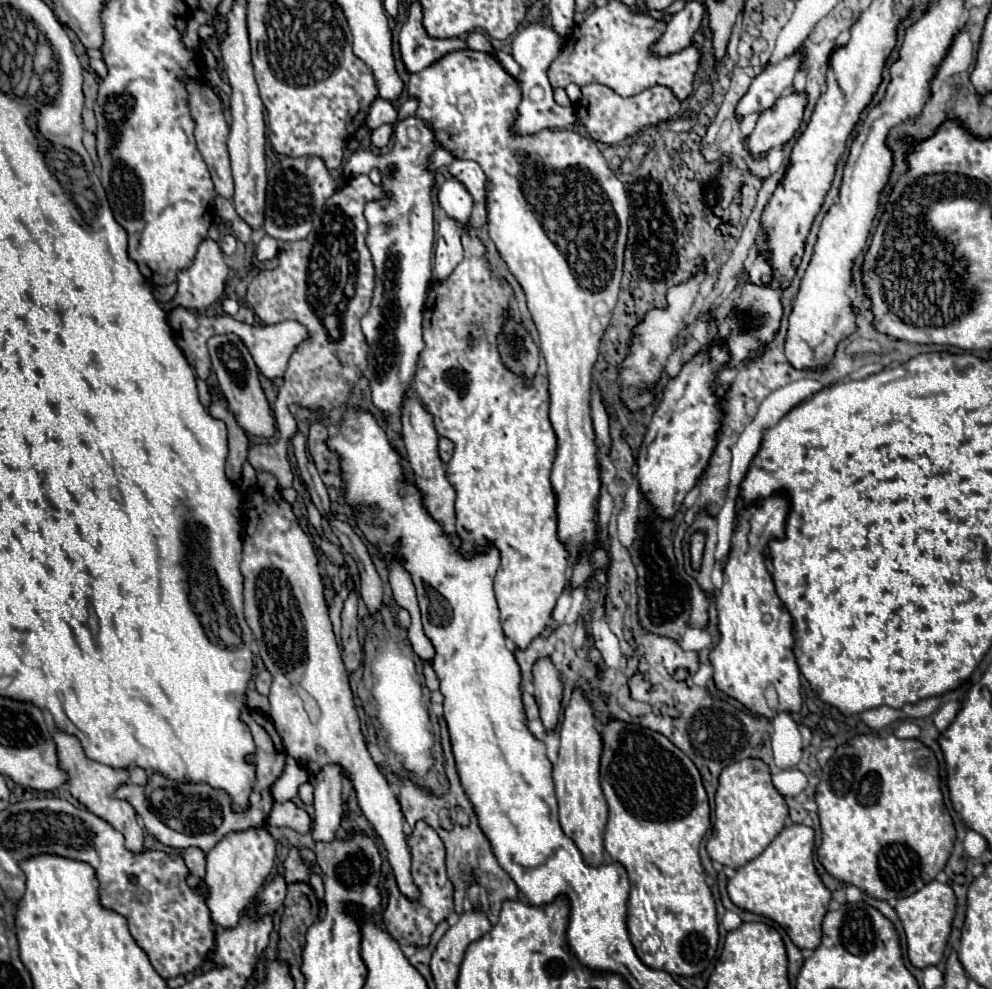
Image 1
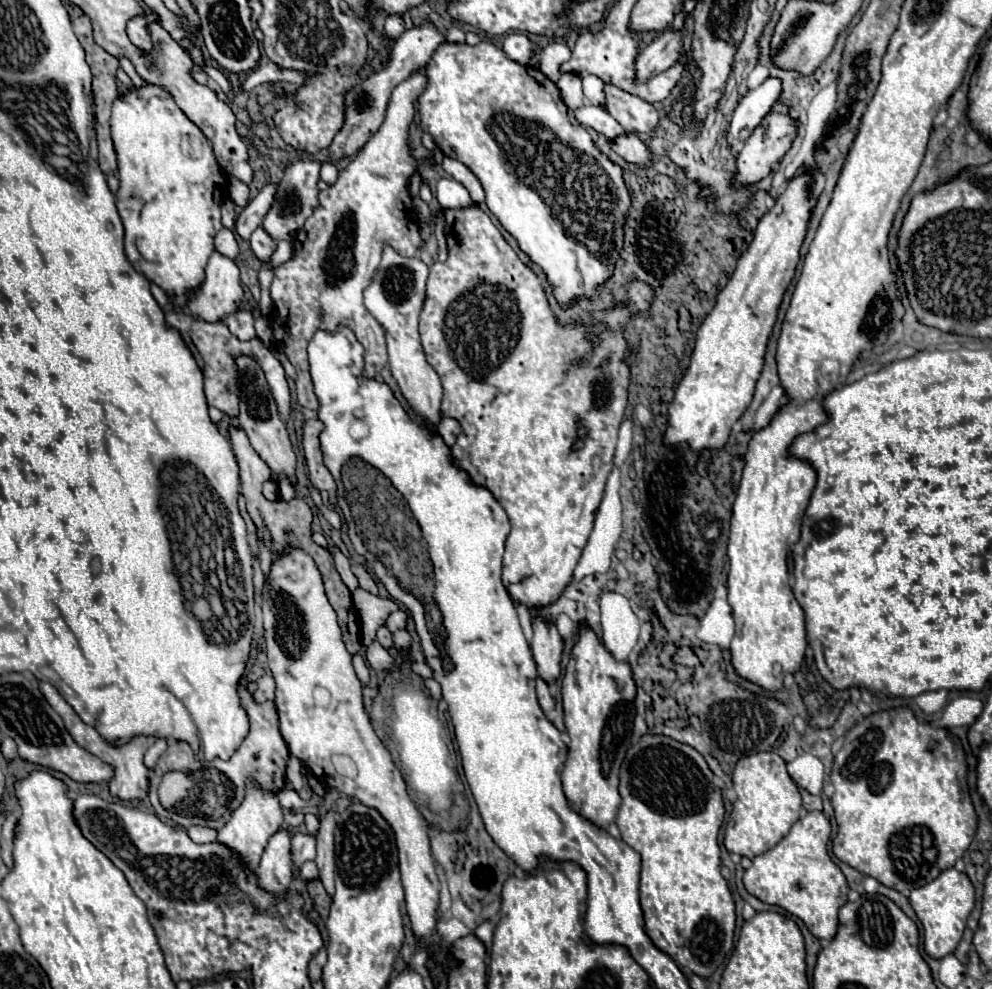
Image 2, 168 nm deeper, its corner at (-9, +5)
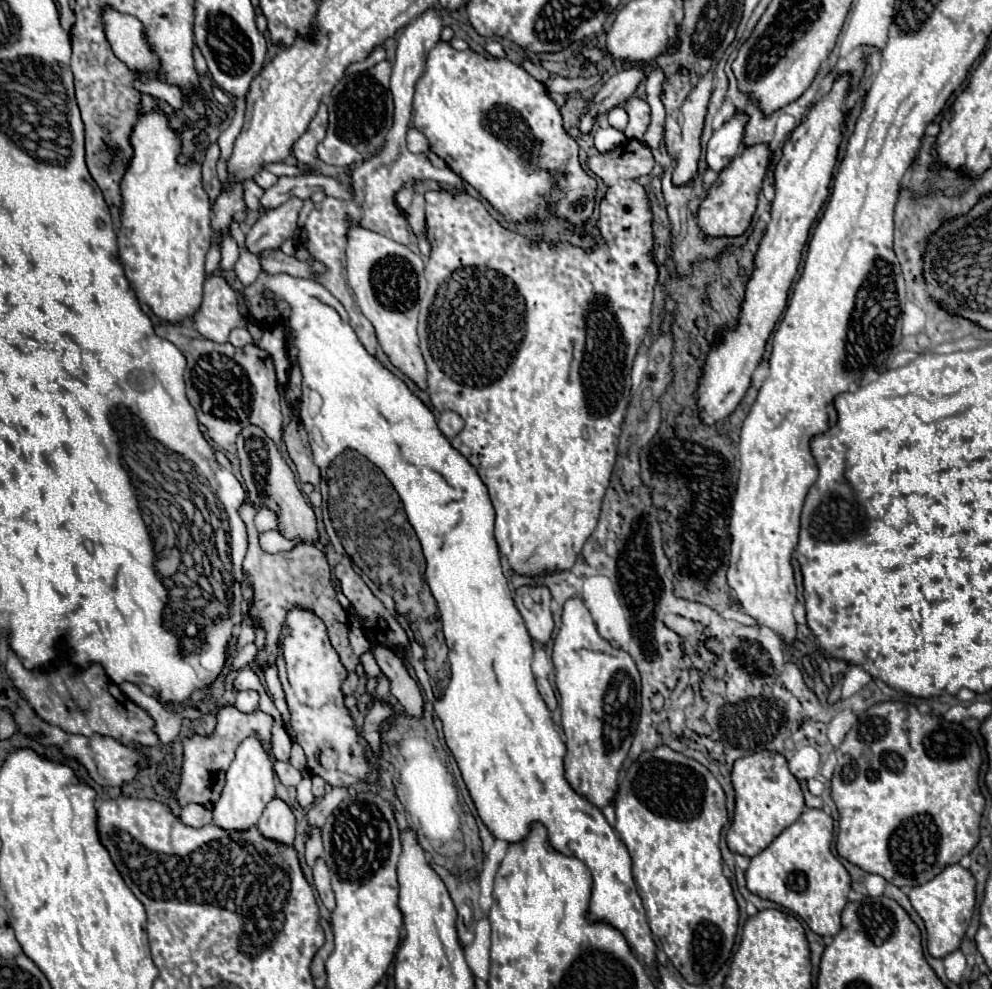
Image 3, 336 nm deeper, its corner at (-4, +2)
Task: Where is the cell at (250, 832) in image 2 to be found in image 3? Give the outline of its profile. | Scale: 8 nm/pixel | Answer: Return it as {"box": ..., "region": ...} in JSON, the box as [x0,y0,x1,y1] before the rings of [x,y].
{"box":[213,737,275,829],"region":[[[247,737],[239,747],[235,761],[227,771],[227,783],[223,787],[221,799],[213,809],[213,823],[221,829],[251,829],[257,825],[265,805],[275,797],[275,773],[271,767],[271,757],[263,751],[257,737]]]}

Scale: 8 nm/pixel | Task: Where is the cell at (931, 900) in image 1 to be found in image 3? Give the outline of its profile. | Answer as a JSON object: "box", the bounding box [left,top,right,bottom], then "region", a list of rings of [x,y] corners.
{"box":[909,865,975,959],"region":[[[949,865],[935,879],[927,881],[925,885],[913,887],[909,891],[909,901],[925,923],[929,955],[941,959],[959,949],[961,939],[965,937],[965,929],[971,921],[975,907],[975,879],[961,865]]]}

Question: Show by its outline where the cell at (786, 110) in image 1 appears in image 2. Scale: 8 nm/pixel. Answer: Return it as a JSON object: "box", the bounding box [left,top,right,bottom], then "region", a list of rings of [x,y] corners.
{"box":[732,112,796,188],"region":[[[778,112],[766,114],[762,124],[752,132],[744,148],[740,150],[740,158],[736,158],[736,174],[732,178],[732,184],[736,188],[742,188],[742,186],[752,186],[762,178],[766,178],[772,172],[772,168],[782,160],[782,156],[790,150],[794,138],[796,138],[796,122],[788,114],[778,114]]]}

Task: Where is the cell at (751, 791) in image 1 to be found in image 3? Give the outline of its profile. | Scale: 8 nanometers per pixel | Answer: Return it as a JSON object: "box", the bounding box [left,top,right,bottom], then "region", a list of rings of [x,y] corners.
{"box":[727,751,805,857],"region":[[[759,751],[737,759],[731,771],[735,789],[735,815],[727,831],[727,845],[733,853],[755,857],[761,853],[783,829],[787,829],[801,815],[805,803],[797,779],[791,775],[787,761],[779,753]]]}

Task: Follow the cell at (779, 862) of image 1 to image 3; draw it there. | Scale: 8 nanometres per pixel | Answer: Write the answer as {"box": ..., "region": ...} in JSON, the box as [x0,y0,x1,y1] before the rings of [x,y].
{"box":[745,809,851,937],"region":[[[805,809],[801,813],[801,817],[789,825],[767,849],[763,849],[759,855],[751,857],[751,865],[745,871],[745,881],[747,881],[747,889],[755,895],[759,895],[761,899],[769,899],[789,911],[793,911],[795,915],[799,915],[813,933],[825,937],[825,935],[837,935],[841,929],[841,909],[847,903],[847,895],[851,891],[851,879],[849,873],[845,871],[845,867],[835,859],[835,855],[831,853],[831,841],[833,841],[833,819],[821,811],[821,809]]]}

